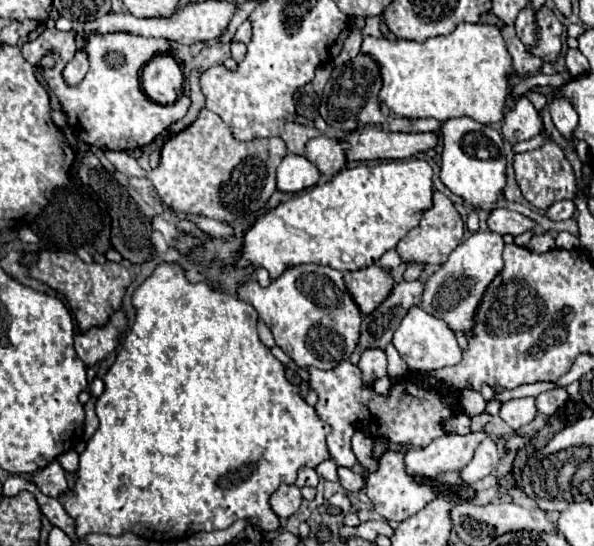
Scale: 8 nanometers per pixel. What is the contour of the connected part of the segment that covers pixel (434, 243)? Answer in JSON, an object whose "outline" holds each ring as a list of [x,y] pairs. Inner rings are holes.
{"outline":[[[418,154],[415,157],[430,162],[430,166],[432,166],[434,172],[432,177],[433,187],[435,190],[440,190],[440,192],[434,192],[434,206],[428,208],[428,210],[424,212],[420,224],[418,224],[416,228],[412,228],[412,230],[398,242],[396,252],[398,252],[398,256],[402,258],[404,264],[406,264],[406,262],[444,264],[444,262],[448,260],[450,252],[462,242],[462,234],[464,234],[464,222],[462,222],[458,210],[454,208],[454,204],[458,204],[458,206],[462,204],[462,206],[466,206],[466,208],[474,208],[474,206],[470,206],[470,204],[464,202],[460,196],[456,196],[456,194],[448,192],[448,188],[444,188],[444,184],[442,184],[440,180],[440,166],[436,164],[432,158],[428,158],[428,156],[424,154]],[[442,192],[444,192],[446,196],[444,196]],[[452,202],[454,202],[454,204],[452,204]]]}

